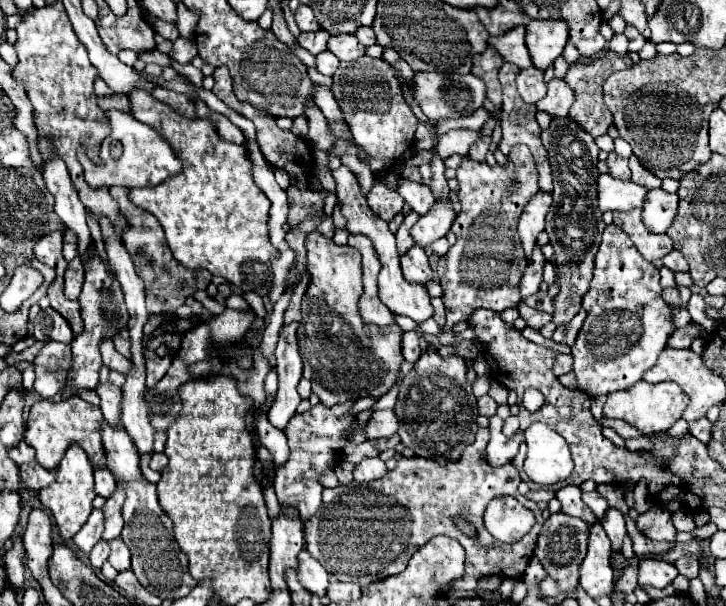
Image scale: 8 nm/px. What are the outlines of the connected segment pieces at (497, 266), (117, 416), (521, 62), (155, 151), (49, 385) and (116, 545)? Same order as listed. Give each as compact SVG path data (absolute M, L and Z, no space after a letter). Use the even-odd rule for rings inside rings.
M525 144L513 146L511 154L509 154L509 164L505 168L499 164L491 168L481 162L471 162L471 158L465 156L463 164L457 170L457 182L459 182L457 198L461 202L461 214L455 218L455 222L451 226L451 232L457 236L457 242L447 252L447 270L445 270L445 276L441 278L443 304L447 310L445 330L449 330L449 332L459 322L467 322L469 316L477 308L489 308L489 310L503 312L505 308L517 308L523 302L523 298L519 294L519 280L523 278L527 260L523 254L517 225L523 208L527 206L527 202L531 200L535 190L539 190L537 166L535 166L531 151Z
M111 382L99 384L97 386L97 394L101 398L101 412L107 420L107 424L115 426L115 428L123 428L123 420L121 420L121 408L123 408L123 392L113 386Z
M517 26L515 30L509 30L503 38L489 38L489 46L495 46L505 62L513 62L519 68L531 68L531 56L525 44L525 28Z
M119 110L107 112L107 118L111 122L111 134L101 144L99 158L101 158L103 164L91 162L81 148L79 148L79 154L77 154L77 160L81 162L81 166L85 170L85 182L91 188L103 188L103 186L111 188L115 184L125 186L125 188L157 186L163 180L167 180L169 176L179 174L181 160L179 160L177 152L171 150L171 146L163 140L163 136L153 126L143 124L143 122L135 120L131 114L119 112ZM119 144L121 144L121 152L117 148Z
M47 342L35 358L35 390L41 398L55 398L73 370L73 354L69 344Z
M123 538L109 540L109 548L111 548L111 554L109 554L111 566L115 570L127 570L131 566L131 560L129 560L129 548L123 542Z

